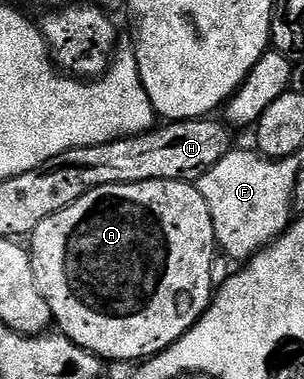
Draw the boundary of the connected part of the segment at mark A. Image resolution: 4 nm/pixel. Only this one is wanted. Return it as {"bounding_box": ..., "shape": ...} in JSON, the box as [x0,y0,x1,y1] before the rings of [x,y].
{"bounding_box":[28,179,216,361],"shape":[[[157,179],[156,181],[140,181],[139,183],[104,185],[92,189],[88,193],[84,193],[84,197],[80,197],[72,205],[60,209],[60,213],[48,217],[48,221],[40,221],[34,234],[29,236],[28,250],[32,273],[36,277],[36,285],[44,297],[44,301],[48,301],[48,309],[56,327],[58,323],[57,330],[66,338],[71,339],[77,347],[91,351],[103,361],[145,361],[152,355],[159,355],[161,351],[171,347],[177,339],[184,337],[184,333],[188,333],[194,328],[195,323],[209,309],[210,300],[216,291],[216,282],[214,283],[216,244],[212,229],[212,213],[208,213],[208,205],[193,183]]]}

